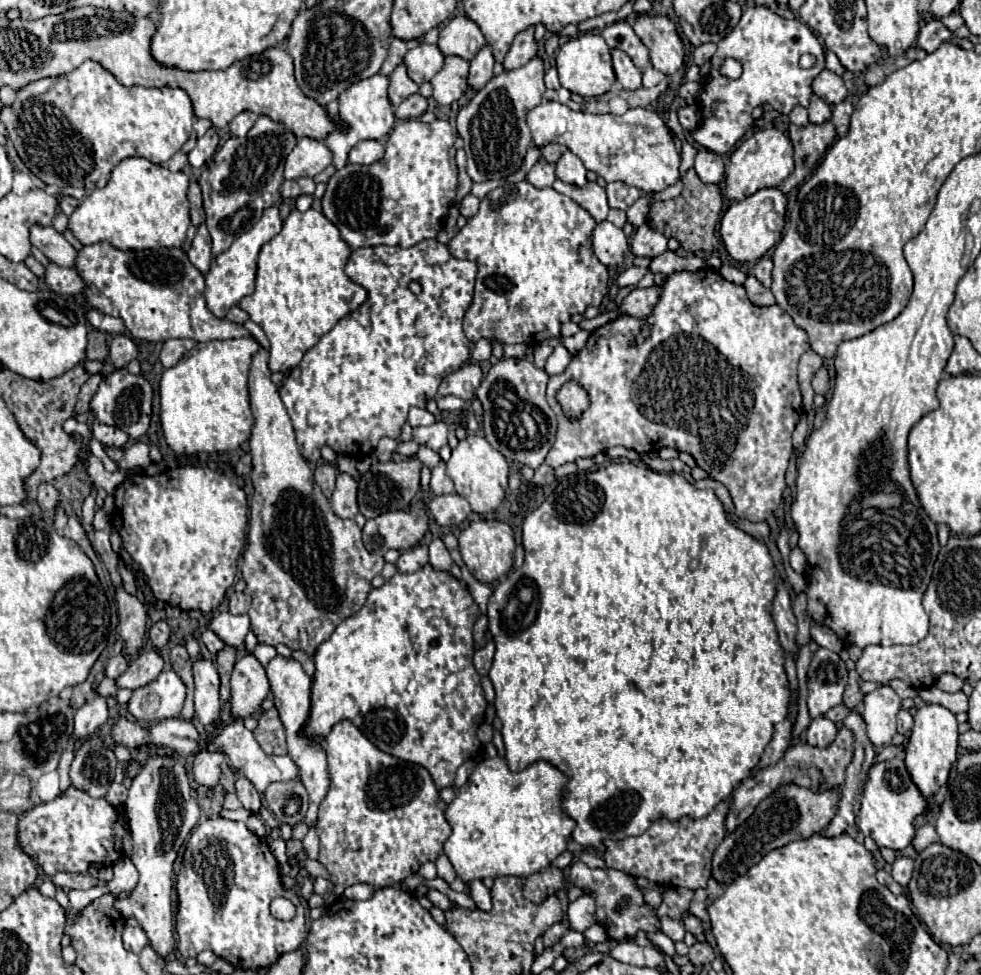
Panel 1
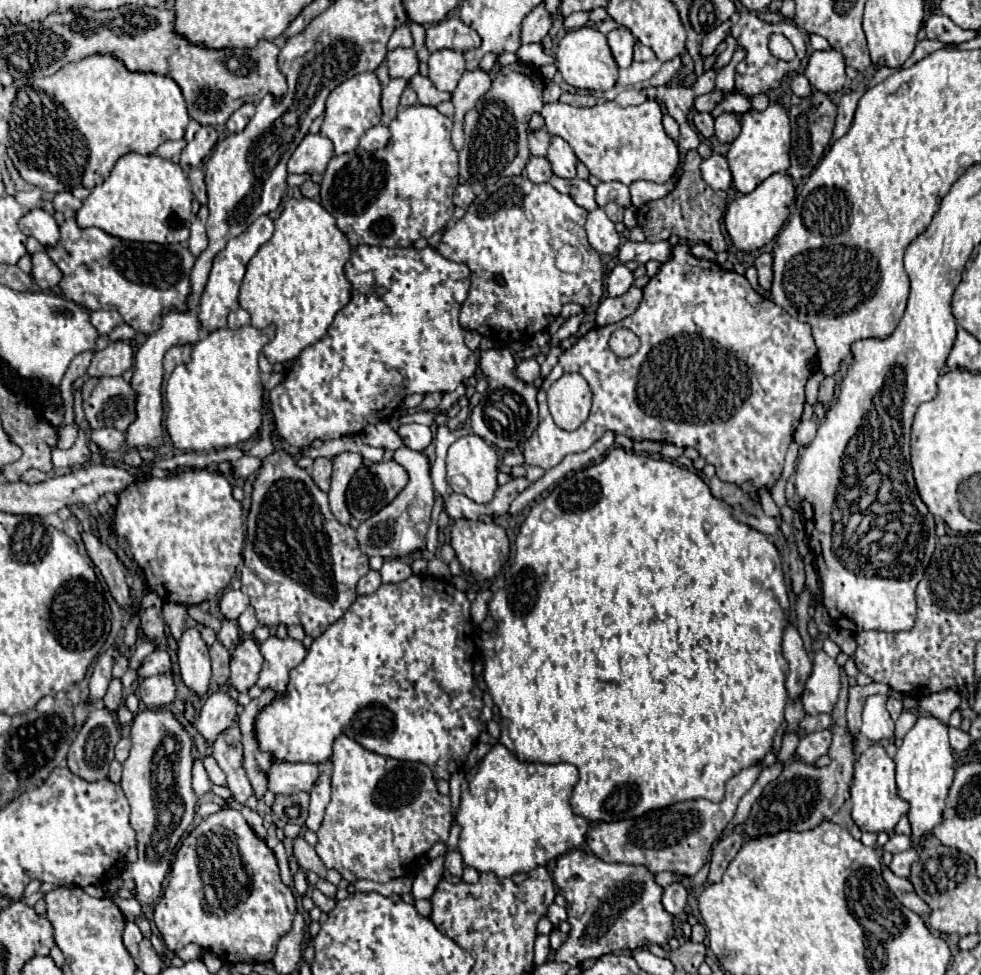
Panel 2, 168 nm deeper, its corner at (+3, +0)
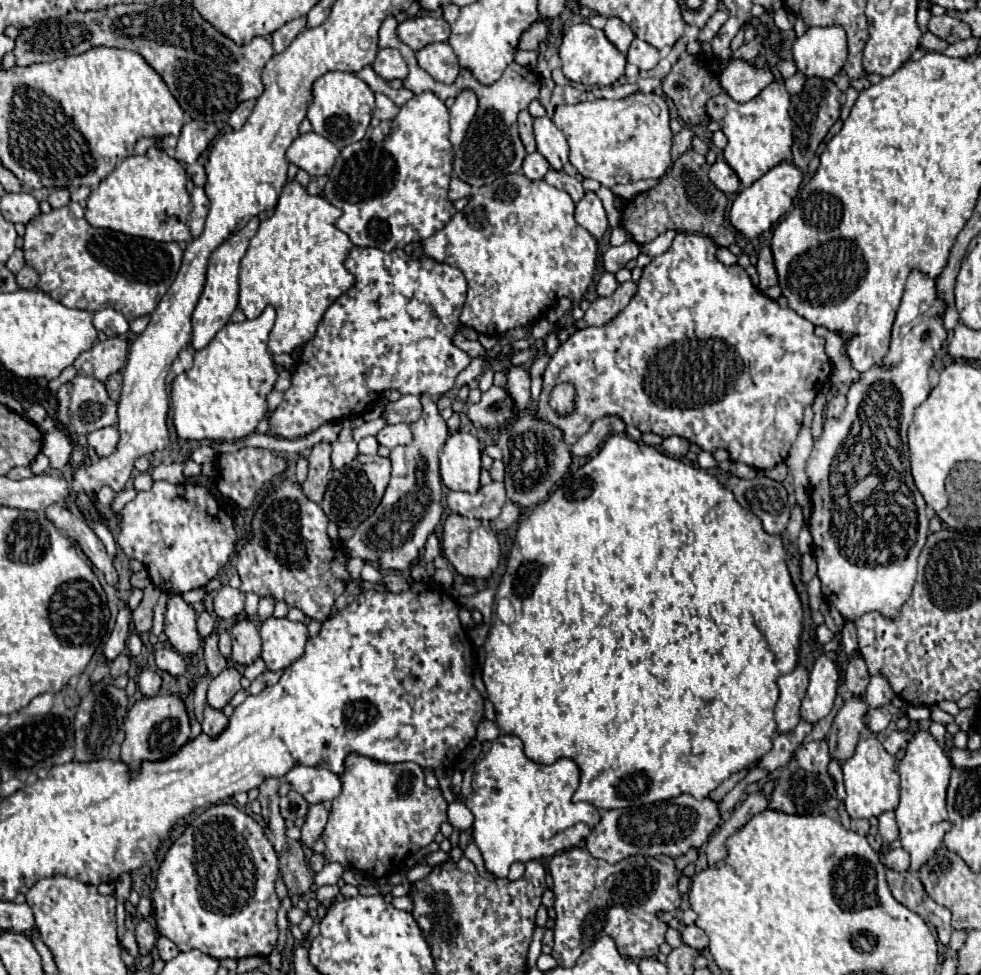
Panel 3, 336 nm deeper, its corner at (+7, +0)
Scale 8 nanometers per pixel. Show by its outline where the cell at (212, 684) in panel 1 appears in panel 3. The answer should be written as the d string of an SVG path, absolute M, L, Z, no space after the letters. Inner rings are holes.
M167 592L167 612L165 612L165 634L171 646L191 656L197 652L201 640L195 628L195 610L183 600L181 594Z

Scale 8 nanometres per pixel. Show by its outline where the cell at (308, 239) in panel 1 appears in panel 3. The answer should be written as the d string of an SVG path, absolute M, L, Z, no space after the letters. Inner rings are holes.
M289 180L275 214L261 222L249 242L239 270L239 308L247 318L257 318L267 304L275 308L277 320L269 336L271 354L293 352L307 344L325 310L355 284L353 274L343 266L353 242L335 226L339 216L341 212L323 196L311 196L297 180Z

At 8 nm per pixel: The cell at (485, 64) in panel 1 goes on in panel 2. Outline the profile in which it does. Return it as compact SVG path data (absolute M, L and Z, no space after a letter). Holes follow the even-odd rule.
M465 70L465 74L461 76L457 90L453 92L453 104L455 104L455 116L453 116L453 132L451 132L451 140L455 150L463 148L463 116L465 112L469 112L477 100L487 92L487 88L491 86L491 76L483 70Z

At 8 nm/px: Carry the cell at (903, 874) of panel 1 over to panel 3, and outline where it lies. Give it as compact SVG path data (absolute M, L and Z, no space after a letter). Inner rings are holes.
M893 848L885 854L885 866L891 870L907 870L909 868L909 854L903 848Z

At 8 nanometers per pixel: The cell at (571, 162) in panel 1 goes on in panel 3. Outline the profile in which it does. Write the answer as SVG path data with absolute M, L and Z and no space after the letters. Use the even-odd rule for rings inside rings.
M547 116L533 120L533 132L537 134L537 150L555 170L561 170L563 164L567 164L569 156L569 146L563 132Z

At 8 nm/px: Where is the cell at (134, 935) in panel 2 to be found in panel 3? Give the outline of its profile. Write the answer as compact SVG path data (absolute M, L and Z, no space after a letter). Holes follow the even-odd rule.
M127 930L125 936L123 936L123 946L125 950L133 956L133 958L139 958L139 948L137 948L137 940L135 940L135 932L133 930Z

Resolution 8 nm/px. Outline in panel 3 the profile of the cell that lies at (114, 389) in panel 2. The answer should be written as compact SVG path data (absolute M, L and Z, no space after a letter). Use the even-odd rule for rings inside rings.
M77 374L71 382L63 384L57 390L57 402L59 402L57 420L71 434L91 434L91 432L95 432L99 428L117 424L117 404L109 398L109 394L105 390L105 384L95 380L95 378Z

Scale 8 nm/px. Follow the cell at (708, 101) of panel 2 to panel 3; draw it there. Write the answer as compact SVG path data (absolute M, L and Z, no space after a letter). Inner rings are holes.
M729 58L727 68L721 72L721 86L739 102L753 100L773 80L775 76L769 68L759 68L741 58Z

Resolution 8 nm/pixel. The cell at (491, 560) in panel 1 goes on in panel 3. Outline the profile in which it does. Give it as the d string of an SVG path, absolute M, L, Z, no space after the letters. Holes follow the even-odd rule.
M449 514L443 522L443 556L453 564L455 572L463 578L487 578L499 566L501 550L493 530L485 530L481 520L465 518L459 514Z

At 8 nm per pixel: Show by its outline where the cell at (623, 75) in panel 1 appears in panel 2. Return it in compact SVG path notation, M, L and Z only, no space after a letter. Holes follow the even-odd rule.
M619 28L619 30L607 34L607 42L609 42L609 48L613 52L617 66L629 68L633 62L633 44L635 44L633 34L627 28Z

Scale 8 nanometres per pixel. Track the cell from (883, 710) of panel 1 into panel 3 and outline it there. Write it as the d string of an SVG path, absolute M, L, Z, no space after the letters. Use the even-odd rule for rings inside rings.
M871 708L869 712L867 712L867 726L871 728L871 732L875 732L875 734L879 734L879 732L883 732L887 726L889 726L889 722L891 722L891 712L887 710L887 708Z

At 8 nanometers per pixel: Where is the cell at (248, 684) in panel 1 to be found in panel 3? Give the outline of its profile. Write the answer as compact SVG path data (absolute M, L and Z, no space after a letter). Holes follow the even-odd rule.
M245 616L237 618L231 624L231 638L233 638L233 662L239 666L249 666L261 654L261 636L259 628Z

